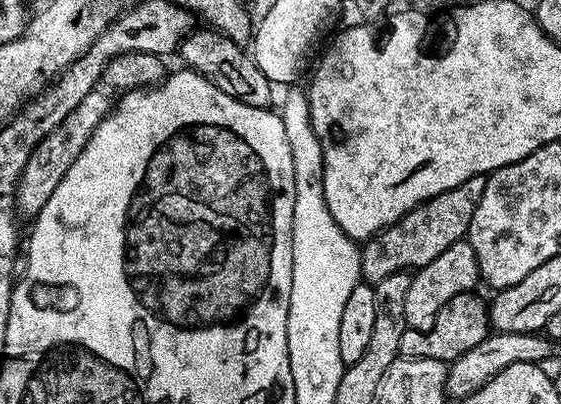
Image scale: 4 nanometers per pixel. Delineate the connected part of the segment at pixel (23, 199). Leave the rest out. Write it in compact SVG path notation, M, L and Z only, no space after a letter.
M107 88L92 89L90 95L86 95L86 99L82 99L82 103L78 103L78 107L74 107L74 111L70 111L70 115L66 115L66 119L62 119L62 123L58 123L58 127L54 127L54 131L50 131L42 139L42 143L38 143L38 147L34 147L30 159L26 159L20 182L16 185L16 212L21 218L34 219L40 214L42 207L46 207L46 199L54 195L54 187L62 183L62 175L70 171L70 163L78 159L90 135L94 133L98 123L102 123L102 119L108 116L113 104L113 94Z

